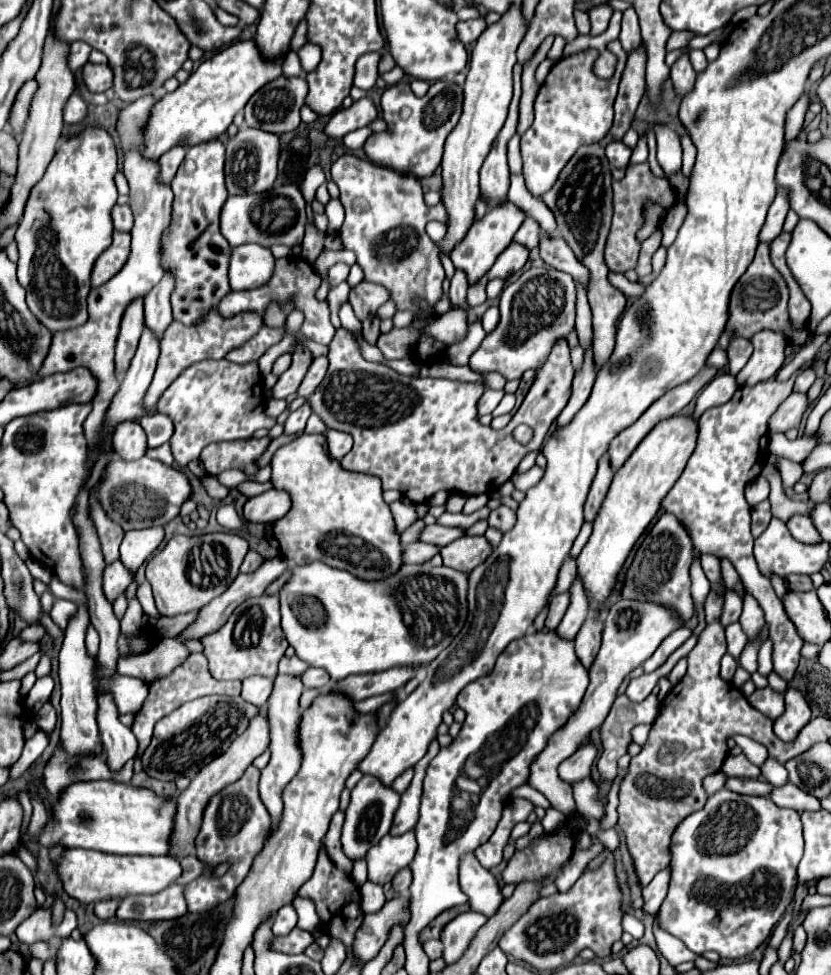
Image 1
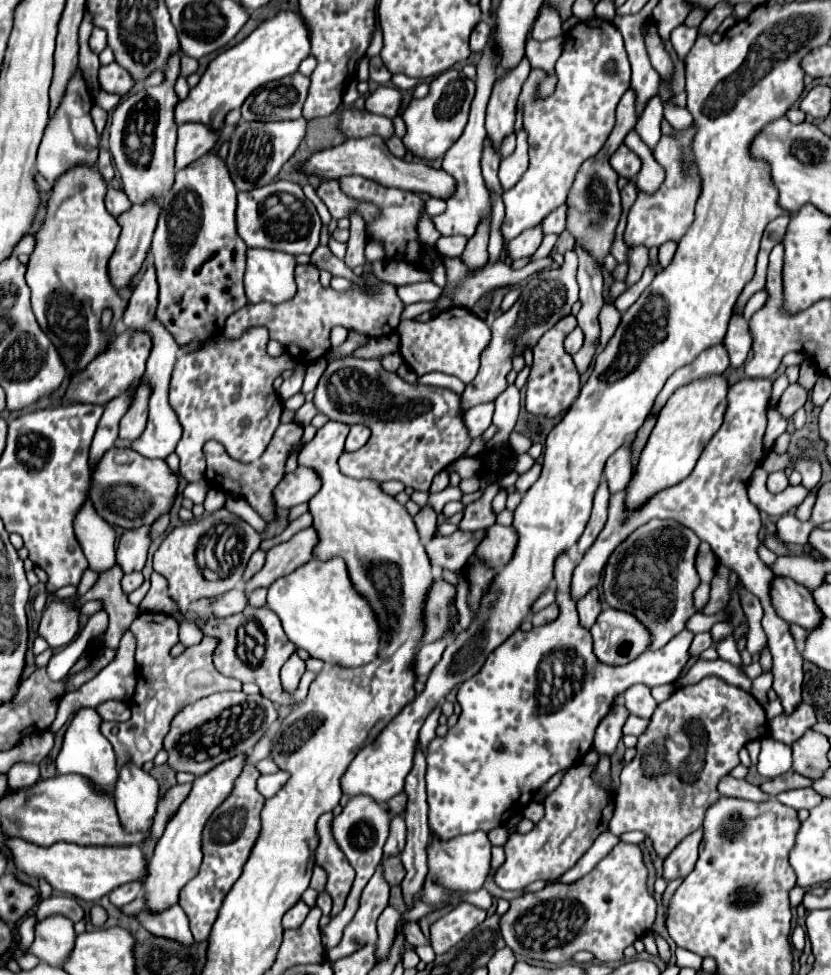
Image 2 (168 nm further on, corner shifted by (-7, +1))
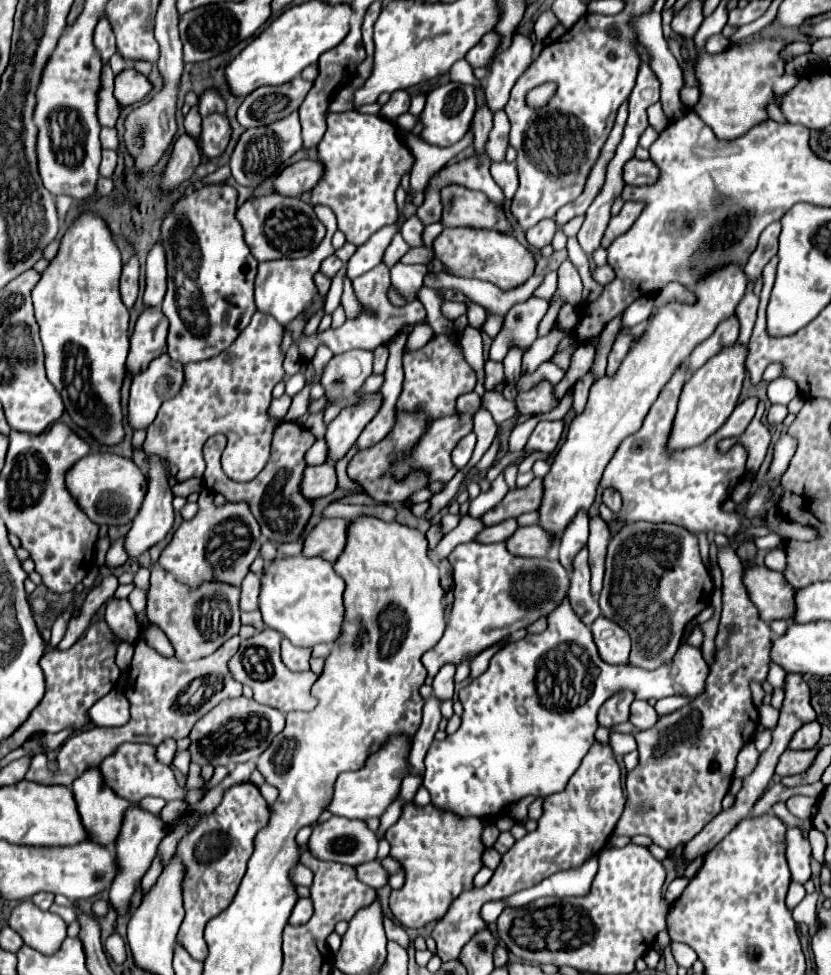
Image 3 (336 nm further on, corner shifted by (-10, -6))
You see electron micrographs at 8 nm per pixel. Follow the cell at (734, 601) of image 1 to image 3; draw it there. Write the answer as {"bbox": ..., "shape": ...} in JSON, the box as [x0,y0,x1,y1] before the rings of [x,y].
{"bbox":[629,700,657,730],"shape":[[[635,700],[631,704],[631,716],[629,722],[635,726],[635,730],[649,730],[653,728],[653,724],[657,722],[657,712],[651,704],[647,704],[645,700]]]}

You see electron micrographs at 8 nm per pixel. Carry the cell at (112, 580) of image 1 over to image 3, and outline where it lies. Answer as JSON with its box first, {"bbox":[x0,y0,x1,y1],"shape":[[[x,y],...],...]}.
{"bbox":[125,456,173,558],"shape":[[[147,456],[151,470],[149,470],[149,488],[147,488],[147,496],[143,500],[143,508],[139,508],[139,516],[135,516],[133,520],[133,528],[127,534],[125,540],[125,550],[131,558],[137,558],[139,554],[143,554],[145,550],[149,550],[155,542],[163,540],[165,534],[171,530],[173,526],[173,494],[171,488],[167,484],[167,464],[163,460],[157,460],[157,456]]]}

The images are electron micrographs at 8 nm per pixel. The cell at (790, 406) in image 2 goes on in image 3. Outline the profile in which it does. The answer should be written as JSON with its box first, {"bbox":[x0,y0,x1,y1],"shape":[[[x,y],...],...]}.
{"bbox":[767,404,787,426],"shape":[[[773,404],[769,406],[767,410],[767,424],[773,424],[773,426],[779,426],[783,422],[783,418],[787,416],[787,406],[781,406],[781,404]]]}

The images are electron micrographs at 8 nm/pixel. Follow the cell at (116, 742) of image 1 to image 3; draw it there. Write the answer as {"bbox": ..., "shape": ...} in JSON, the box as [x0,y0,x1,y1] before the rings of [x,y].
{"bbox":[109,808,167,916],"shape":[[[131,808],[127,812],[121,834],[115,844],[117,860],[119,860],[119,876],[115,876],[115,884],[111,884],[111,888],[109,888],[109,902],[119,916],[125,916],[131,912],[131,896],[135,894],[135,888],[139,886],[141,878],[149,870],[149,866],[155,858],[157,846],[165,838],[165,834],[167,834],[167,826],[161,822],[159,816],[155,816],[143,808]]]}

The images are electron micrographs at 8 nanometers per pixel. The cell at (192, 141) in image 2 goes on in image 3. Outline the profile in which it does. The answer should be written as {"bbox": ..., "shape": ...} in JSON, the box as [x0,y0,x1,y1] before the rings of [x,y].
{"bbox":[201,114,231,158],"shape":[[[209,114],[203,118],[201,132],[201,148],[209,158],[217,158],[223,154],[227,142],[231,138],[231,124],[227,114]]]}

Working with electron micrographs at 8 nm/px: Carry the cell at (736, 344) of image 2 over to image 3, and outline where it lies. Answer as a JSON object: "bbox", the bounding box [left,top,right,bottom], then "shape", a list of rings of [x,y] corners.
{"bbox":[737,292,759,344],"shape":[[[747,292],[743,296],[743,300],[737,304],[737,318],[741,322],[741,334],[739,334],[739,342],[747,344],[753,324],[755,324],[755,314],[757,314],[757,304],[759,304],[759,296],[753,292]]]}

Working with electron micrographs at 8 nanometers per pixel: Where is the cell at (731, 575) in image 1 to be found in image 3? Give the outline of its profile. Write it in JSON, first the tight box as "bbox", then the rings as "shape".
{"bbox":[769,664,787,690],"shape":[[[771,664],[771,670],[769,670],[769,684],[773,686],[773,688],[781,688],[783,690],[783,684],[785,684],[785,676],[787,676],[787,672],[783,672],[783,668],[779,668],[777,664]]]}

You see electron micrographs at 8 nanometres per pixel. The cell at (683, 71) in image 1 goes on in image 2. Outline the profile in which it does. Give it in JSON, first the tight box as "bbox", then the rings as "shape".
{"bbox":[672,25,698,63],"shape":[[[680,25],[672,31],[672,47],[678,55],[678,59],[684,63],[686,61],[686,55],[690,53],[694,41],[698,37],[698,29],[696,27],[686,27],[686,25]]]}

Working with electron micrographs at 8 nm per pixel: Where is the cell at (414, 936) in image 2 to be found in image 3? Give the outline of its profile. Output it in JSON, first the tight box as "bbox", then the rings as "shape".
{"bbox":[383,916,411,948],"shape":[[[385,916],[383,920],[385,920],[383,924],[385,924],[385,934],[387,934],[387,938],[389,938],[389,940],[395,940],[395,942],[401,944],[403,948],[407,948],[407,946],[411,944],[411,940],[409,940],[409,936],[405,934],[405,930],[403,930],[399,924],[395,924],[391,918],[387,918],[387,916]]]}

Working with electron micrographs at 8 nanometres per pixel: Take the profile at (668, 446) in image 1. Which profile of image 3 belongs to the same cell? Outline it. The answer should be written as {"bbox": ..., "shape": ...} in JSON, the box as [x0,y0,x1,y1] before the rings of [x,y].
{"bbox":[669,344,747,448],"shape":[[[733,344],[721,348],[711,360],[707,360],[683,386],[673,432],[669,438],[669,448],[691,448],[705,442],[713,432],[717,432],[723,422],[731,416],[737,398],[741,394],[743,378],[745,378],[745,358],[747,358],[745,344]]]}

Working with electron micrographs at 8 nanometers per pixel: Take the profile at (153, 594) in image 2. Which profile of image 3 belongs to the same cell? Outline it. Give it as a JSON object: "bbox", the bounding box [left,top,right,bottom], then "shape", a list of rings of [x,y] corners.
{"bbox":[145,566,239,664],"shape":[[[155,566],[145,614],[157,624],[175,648],[175,658],[183,664],[213,654],[223,642],[239,634],[239,586],[223,582],[203,582],[199,588],[187,588],[173,580],[169,572]]]}

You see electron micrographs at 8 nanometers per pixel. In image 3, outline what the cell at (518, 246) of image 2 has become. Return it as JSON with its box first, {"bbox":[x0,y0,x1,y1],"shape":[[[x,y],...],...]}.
{"bbox":[527,218,557,248],"shape":[[[553,218],[551,220],[541,220],[539,224],[535,224],[535,228],[527,230],[527,242],[535,248],[543,248],[543,246],[551,244],[555,230],[557,230],[557,224],[555,224]]]}

